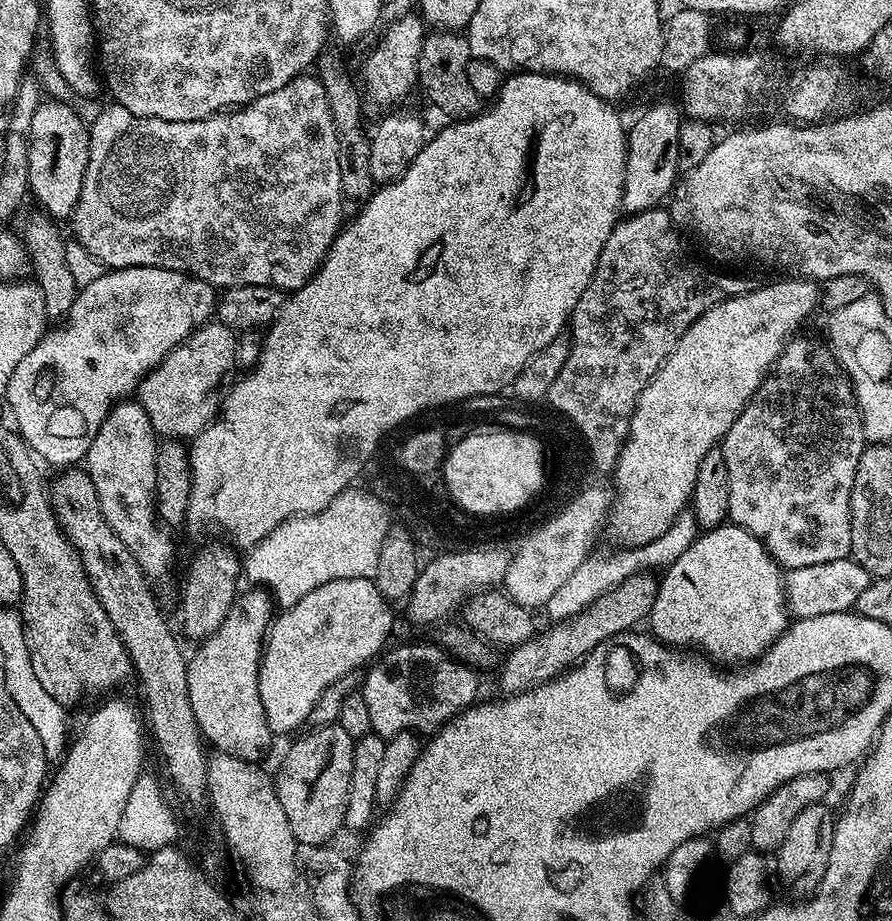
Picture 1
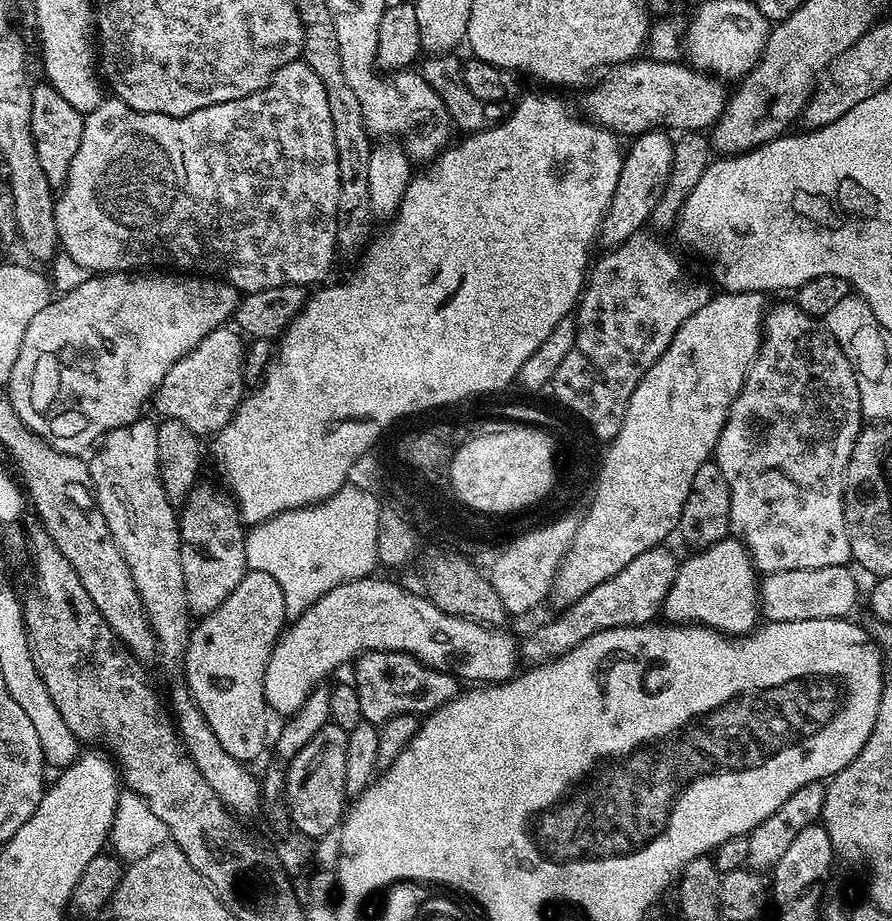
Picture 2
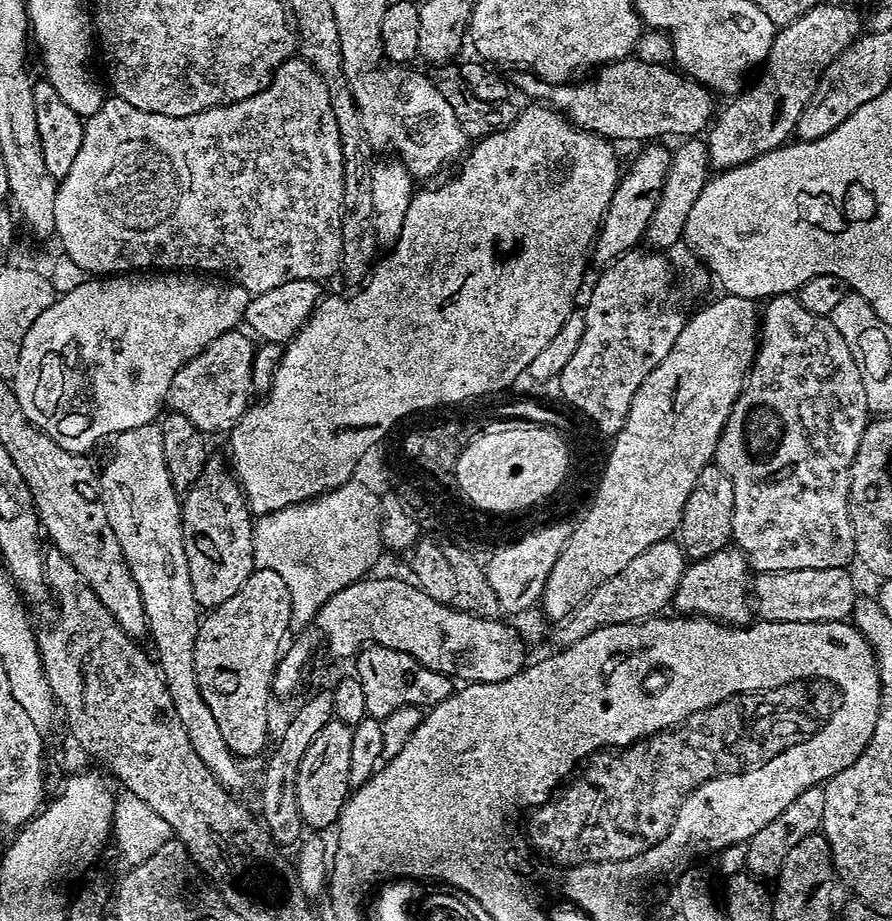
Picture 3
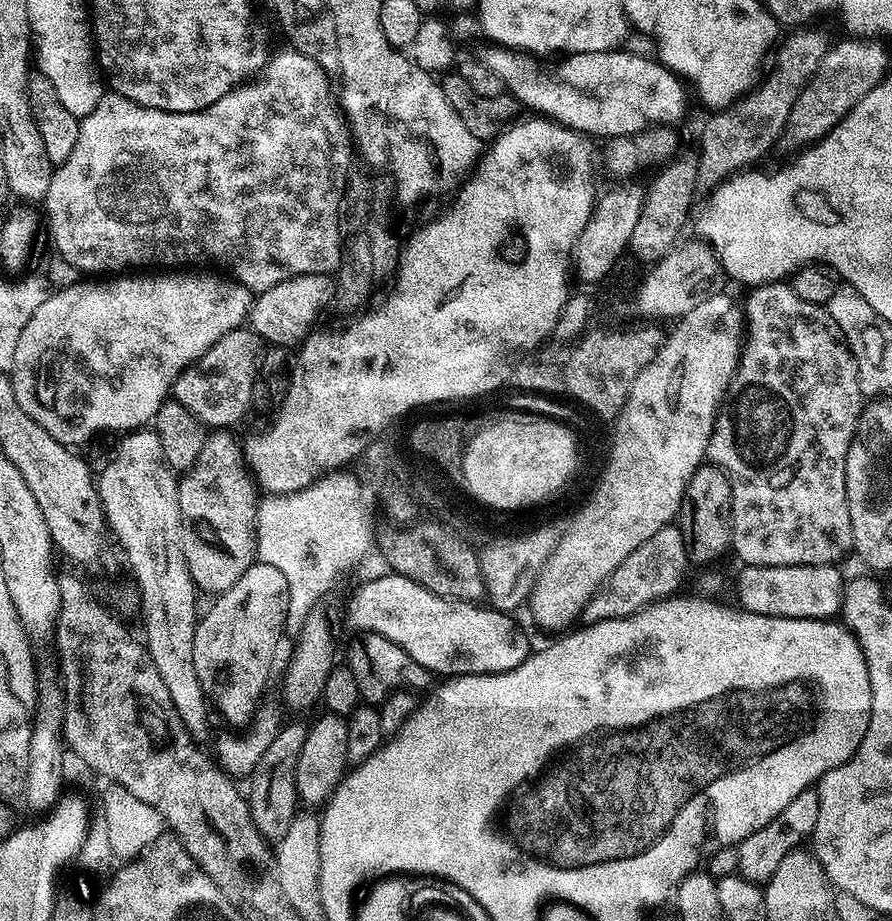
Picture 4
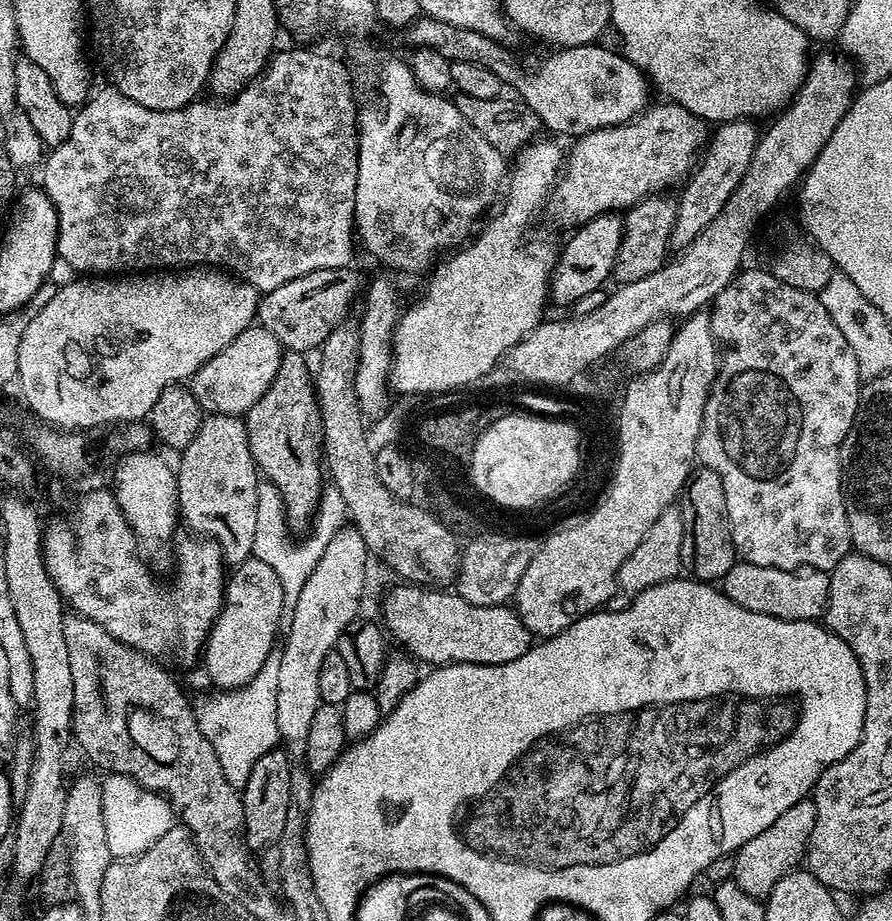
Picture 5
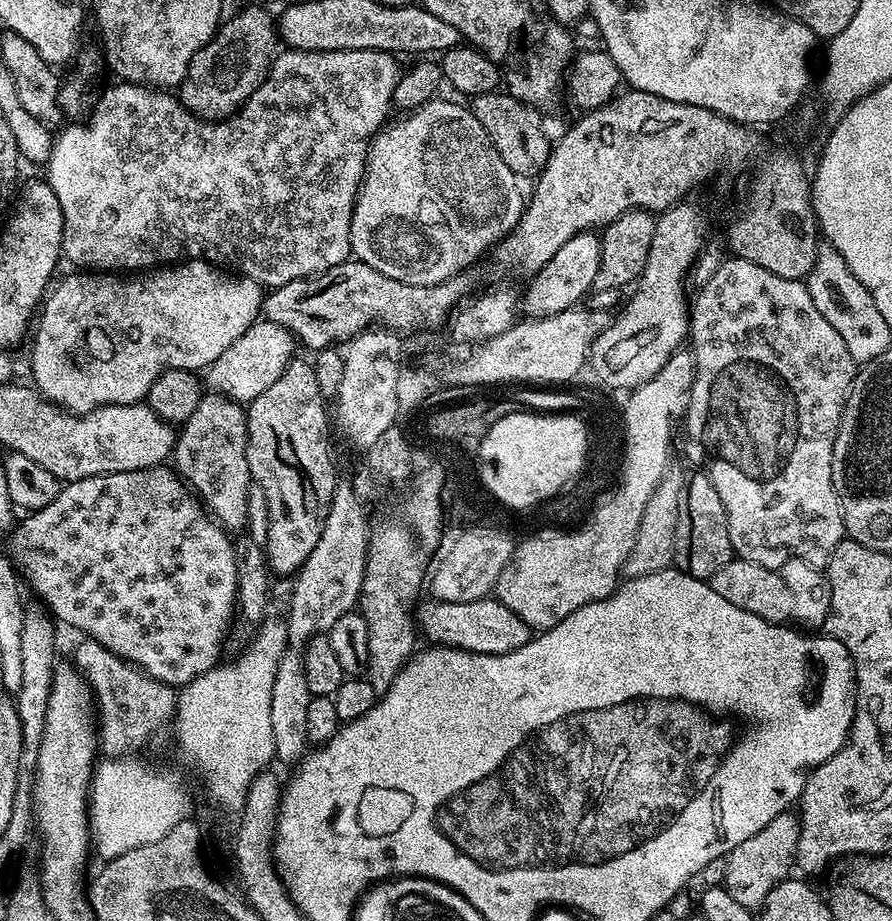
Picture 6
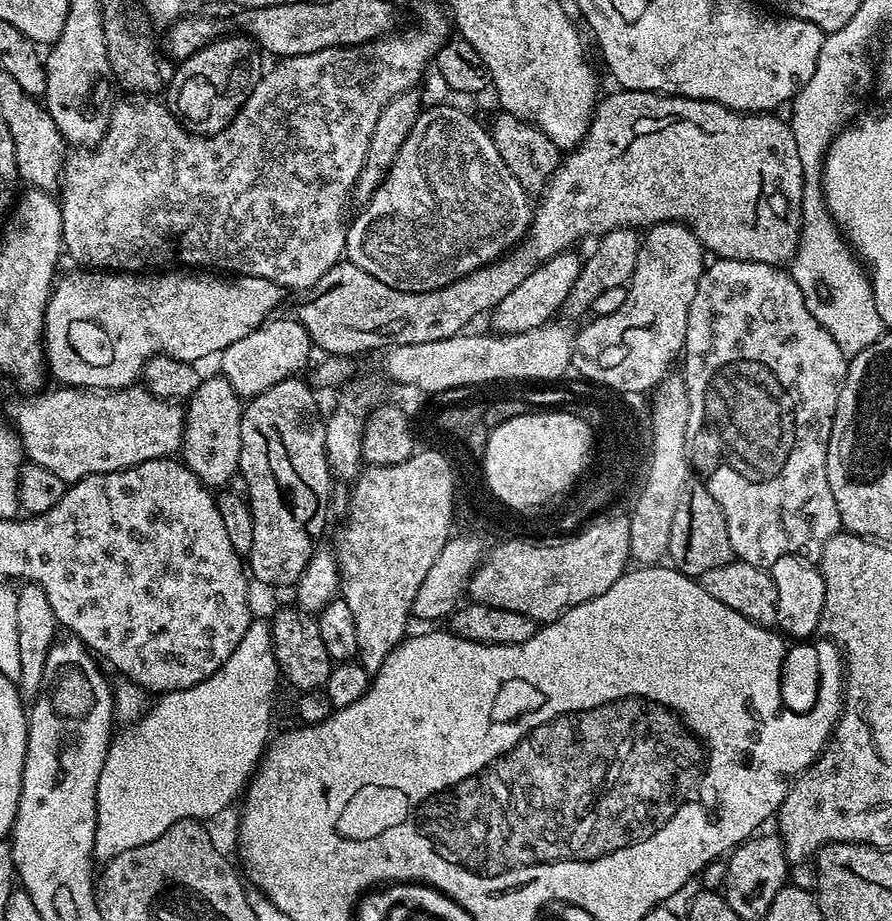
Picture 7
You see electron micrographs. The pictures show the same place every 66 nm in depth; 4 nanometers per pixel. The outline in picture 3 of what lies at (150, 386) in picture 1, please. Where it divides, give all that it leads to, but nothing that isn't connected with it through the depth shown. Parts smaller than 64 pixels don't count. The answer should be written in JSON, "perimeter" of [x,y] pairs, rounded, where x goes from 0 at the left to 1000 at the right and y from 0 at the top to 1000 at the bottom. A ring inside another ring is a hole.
{"perimeter":[[[263,356],[237,369],[195,406],[186,431],[187,442],[194,447],[209,450],[209,454],[230,471],[254,470],[281,435],[285,378],[279,368],[281,366],[275,359]]]}

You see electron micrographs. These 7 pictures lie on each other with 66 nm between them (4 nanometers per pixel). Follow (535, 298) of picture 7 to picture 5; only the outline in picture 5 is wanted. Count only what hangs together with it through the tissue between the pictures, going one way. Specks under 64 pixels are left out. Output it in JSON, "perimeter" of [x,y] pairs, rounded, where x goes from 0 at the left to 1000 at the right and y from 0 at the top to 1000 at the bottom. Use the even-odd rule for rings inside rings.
{"perimeter":[[[676,230],[661,241],[649,244],[646,252],[632,269],[627,270],[623,280],[623,294],[617,305],[617,326],[620,331],[635,330],[641,332],[649,324],[678,312],[679,306],[691,294],[693,267],[700,257],[700,240],[694,233]]]}

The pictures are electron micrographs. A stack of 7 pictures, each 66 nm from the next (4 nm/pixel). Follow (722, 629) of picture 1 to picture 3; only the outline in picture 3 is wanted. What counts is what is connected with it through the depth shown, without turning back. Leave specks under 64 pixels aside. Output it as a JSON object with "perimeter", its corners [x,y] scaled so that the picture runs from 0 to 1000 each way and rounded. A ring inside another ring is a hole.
{"perimeter":[[[817,593],[786,608],[775,609],[760,632],[756,660],[762,667],[791,669],[822,680],[837,679],[841,673],[841,618],[833,599]]]}

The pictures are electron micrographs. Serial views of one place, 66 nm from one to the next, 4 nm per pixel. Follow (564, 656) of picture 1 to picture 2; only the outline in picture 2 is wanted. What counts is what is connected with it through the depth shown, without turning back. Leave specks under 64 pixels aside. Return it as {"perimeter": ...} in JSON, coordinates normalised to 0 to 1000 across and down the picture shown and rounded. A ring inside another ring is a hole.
{"perimeter":[[[749,593],[730,595],[711,610],[702,610],[688,628],[666,636],[652,649],[636,657],[629,669],[620,671],[615,678],[601,682],[582,700],[581,708],[593,718],[593,722],[612,721],[643,706],[657,693],[685,682],[711,682],[715,678],[730,678],[741,668],[744,650],[758,626],[760,607]]]}

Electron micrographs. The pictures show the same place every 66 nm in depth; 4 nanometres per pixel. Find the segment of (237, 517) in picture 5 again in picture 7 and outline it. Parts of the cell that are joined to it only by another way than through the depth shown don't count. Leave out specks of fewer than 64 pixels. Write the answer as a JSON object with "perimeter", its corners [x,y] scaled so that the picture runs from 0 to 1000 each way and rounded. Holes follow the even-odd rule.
{"perimeter":[[[230,407],[222,423],[209,435],[204,503],[234,531],[247,532],[266,520],[271,489],[271,450],[274,439],[252,408]]]}

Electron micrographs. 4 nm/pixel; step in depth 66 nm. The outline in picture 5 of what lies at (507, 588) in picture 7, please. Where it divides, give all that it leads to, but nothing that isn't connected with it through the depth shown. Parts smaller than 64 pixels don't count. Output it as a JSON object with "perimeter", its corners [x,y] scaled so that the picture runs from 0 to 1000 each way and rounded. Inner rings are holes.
{"perimeter":[[[786,337],[777,339],[775,343],[766,349],[767,352],[757,357],[751,376],[747,380],[747,384],[742,389],[742,393],[733,402],[733,407],[726,412],[719,412],[716,417],[710,415],[709,423],[704,423],[704,436],[700,443],[698,452],[698,498],[695,498],[694,512],[691,515],[689,524],[686,526],[685,533],[677,542],[673,544],[672,550],[664,558],[663,564],[656,565],[650,572],[638,574],[637,578],[629,579],[613,591],[610,599],[602,604],[600,611],[593,616],[592,625],[586,626],[581,632],[578,645],[576,648],[576,663],[585,671],[585,675],[591,680],[592,685],[601,693],[613,693],[623,691],[630,684],[635,684],[645,675],[649,669],[657,669],[661,664],[676,661],[677,656],[686,646],[692,646],[693,635],[691,624],[695,621],[697,610],[702,610],[702,606],[706,606],[706,602],[711,602],[711,597],[715,594],[715,588],[720,588],[720,584],[724,584],[724,575],[729,575],[729,571],[733,571],[733,562],[738,562],[738,558],[742,558],[744,552],[754,550],[759,546],[760,540],[767,533],[767,527],[770,526],[774,514],[778,508],[780,499],[780,481],[783,480],[783,471],[787,463],[787,450],[791,441],[791,432],[794,431],[794,422],[797,421],[799,415],[803,414],[803,401],[805,398],[805,375],[800,363],[798,362],[798,349],[793,338]]]}

